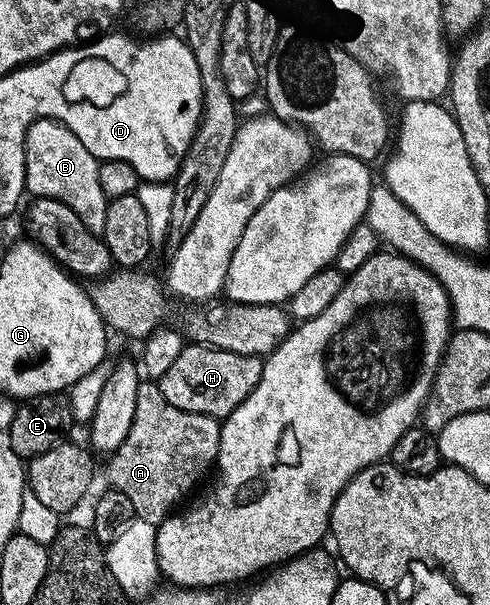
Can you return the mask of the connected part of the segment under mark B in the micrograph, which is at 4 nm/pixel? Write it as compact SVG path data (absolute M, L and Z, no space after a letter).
M42 119L34 123L32 127L25 133L23 142L23 185L30 189L33 197L54 197L63 203L67 203L67 207L71 207L71 211L75 211L75 215L85 217L89 213L97 213L96 220L92 222L91 228L94 233L101 234L103 231L103 219L107 219L107 207L109 201L103 195L103 187L99 187L99 161L98 158L91 155L91 151L87 151L87 147L83 147L83 143L79 143L79 139L72 133L68 127L61 125L58 121L50 121Z

